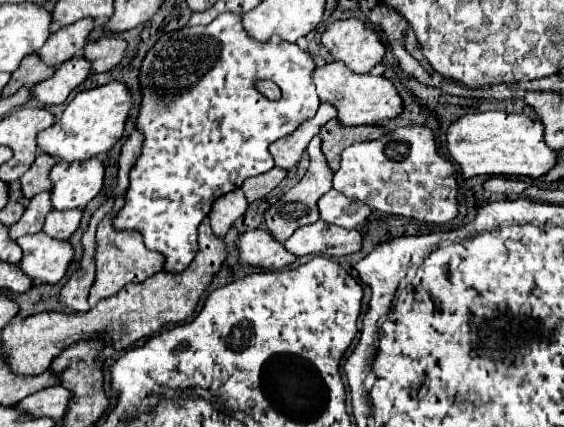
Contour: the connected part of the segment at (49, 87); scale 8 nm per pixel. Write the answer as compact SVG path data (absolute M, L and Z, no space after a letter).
M75 57L75 59L65 61L63 65L57 65L55 73L49 79L33 85L31 95L37 103L59 105L87 77L89 77L89 61L85 61L83 57L81 59Z

